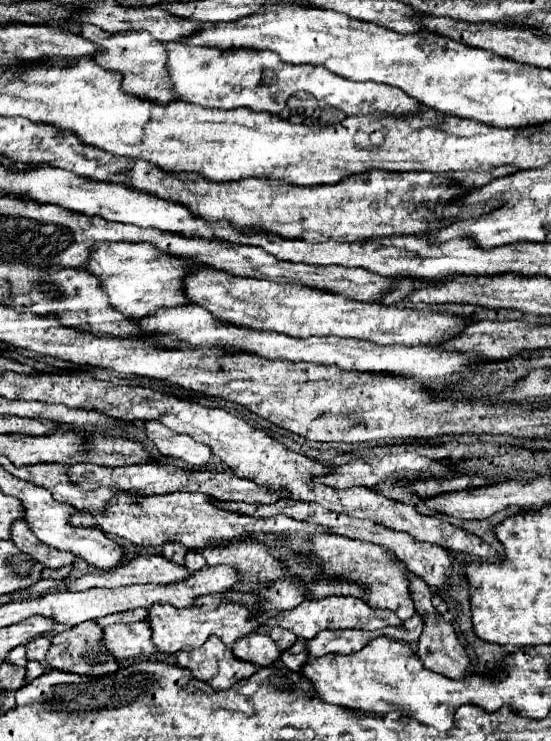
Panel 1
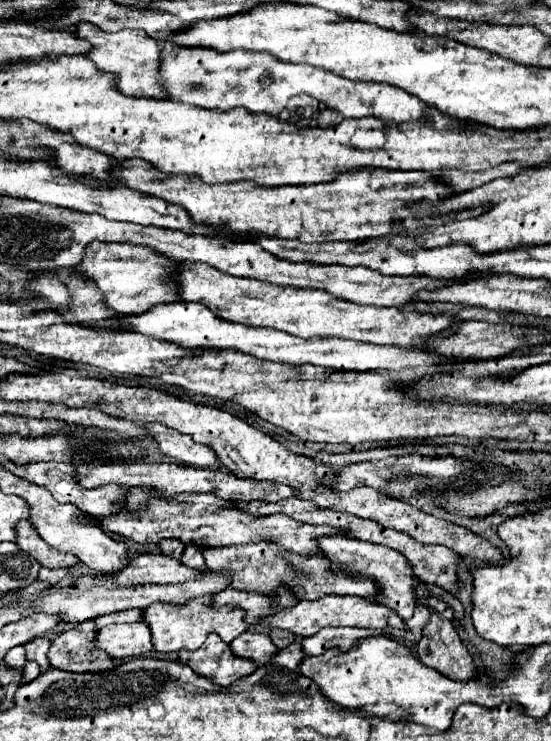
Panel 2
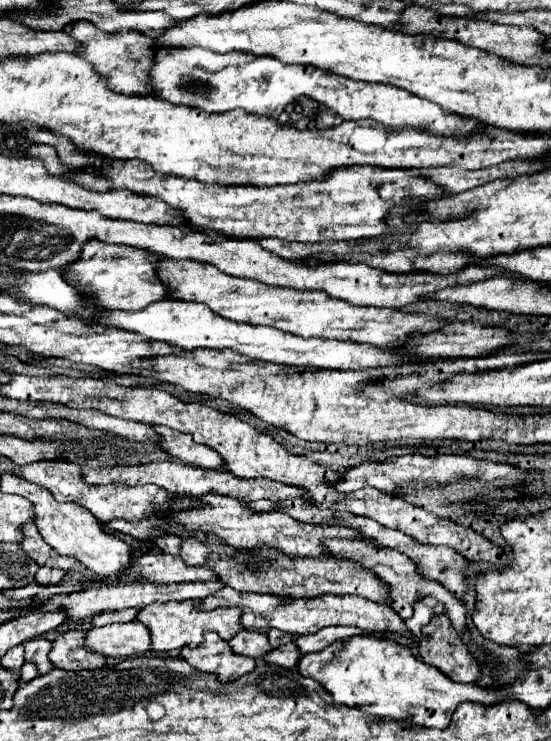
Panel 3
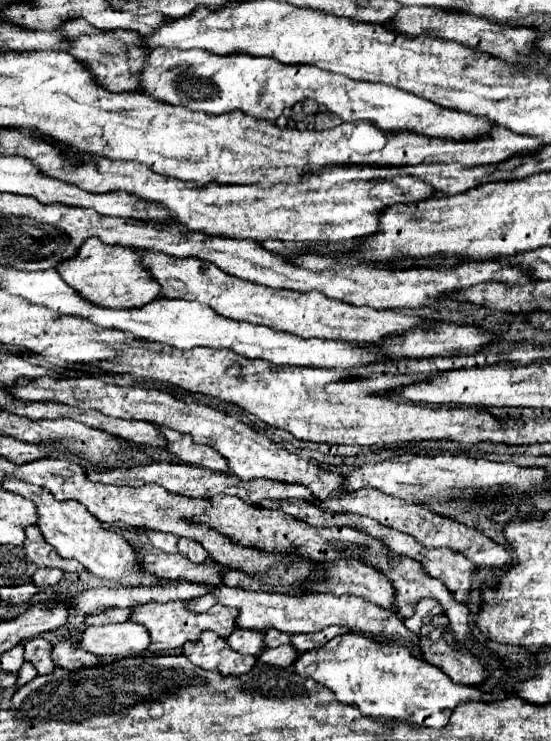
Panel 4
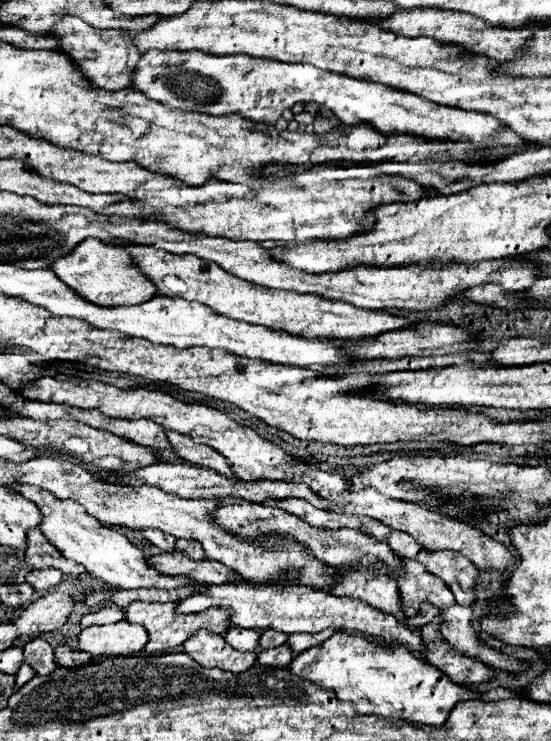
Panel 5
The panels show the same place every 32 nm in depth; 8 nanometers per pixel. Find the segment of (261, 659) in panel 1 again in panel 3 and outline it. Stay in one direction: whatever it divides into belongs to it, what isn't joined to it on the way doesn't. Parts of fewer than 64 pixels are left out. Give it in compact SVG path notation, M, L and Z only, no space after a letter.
M240 630L230 642L230 648L234 652L240 652L242 656L262 658L266 652L270 652L270 644L266 640L266 632L254 632L254 630Z

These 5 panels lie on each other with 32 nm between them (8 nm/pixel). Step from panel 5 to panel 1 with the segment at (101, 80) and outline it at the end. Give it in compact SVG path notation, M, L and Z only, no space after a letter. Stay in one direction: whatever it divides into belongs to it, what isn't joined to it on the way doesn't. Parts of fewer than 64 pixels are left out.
M82 24L82 32L80 36L88 38L94 44L100 44L100 52L96 52L96 56L92 56L92 60L96 64L100 64L100 68L104 70L116 70L122 74L122 86L124 92L138 96L138 98L146 98L146 100L156 100L156 102L172 102L172 86L168 84L168 76L164 72L166 66L166 48L162 42L154 40L148 32L104 32L98 26L92 24Z

